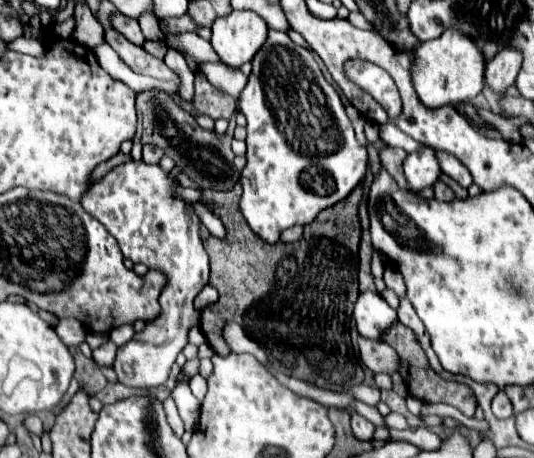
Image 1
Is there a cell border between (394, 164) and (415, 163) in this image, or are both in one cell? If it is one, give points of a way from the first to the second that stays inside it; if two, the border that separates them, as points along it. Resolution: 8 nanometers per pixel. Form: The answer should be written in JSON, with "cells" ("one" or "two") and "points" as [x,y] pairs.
{"cells":"two","points":[[408,153],[408,157],[405,159],[405,162],[403,163],[403,171],[407,183],[409,184],[410,190]]}

